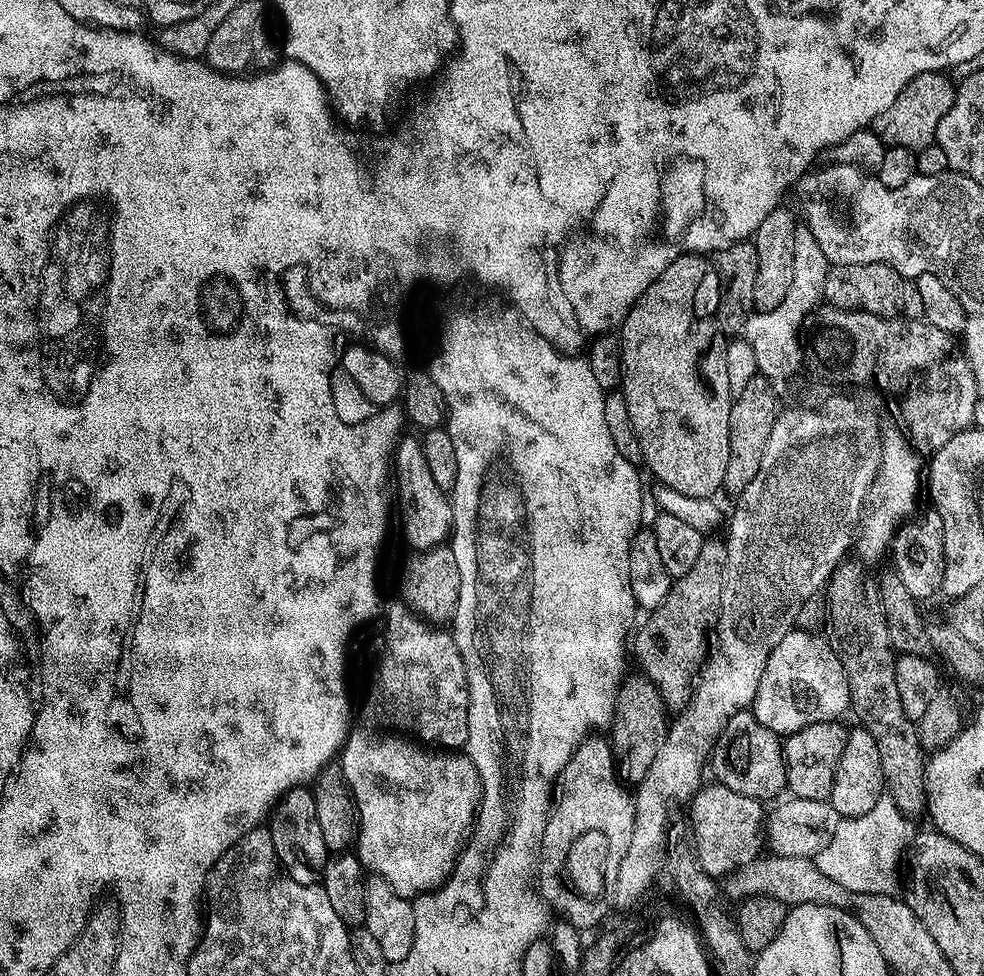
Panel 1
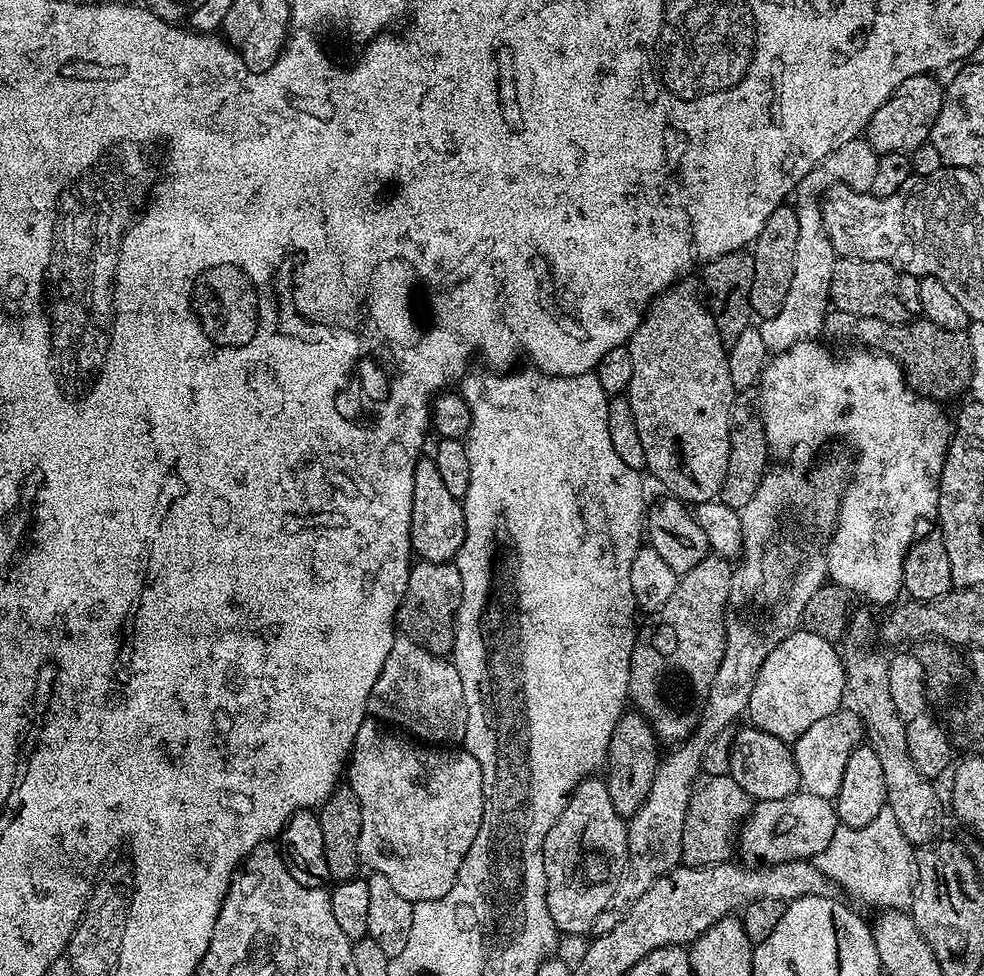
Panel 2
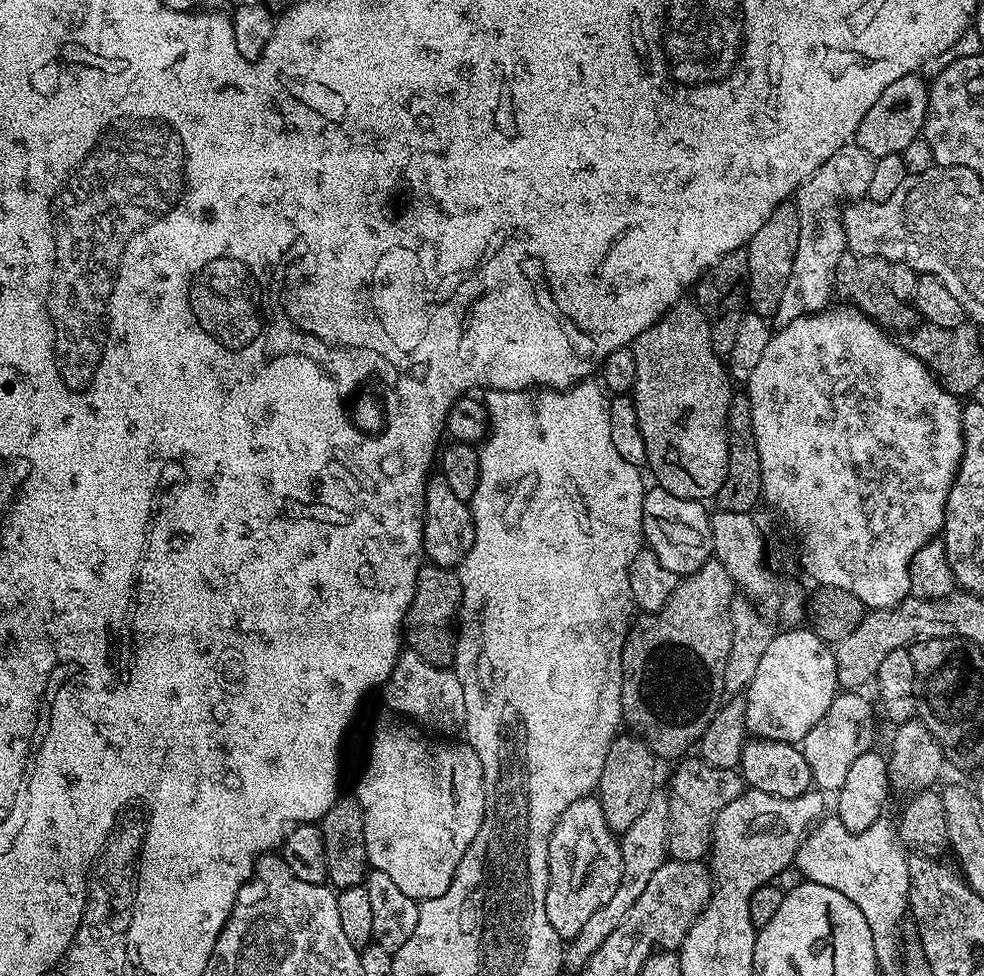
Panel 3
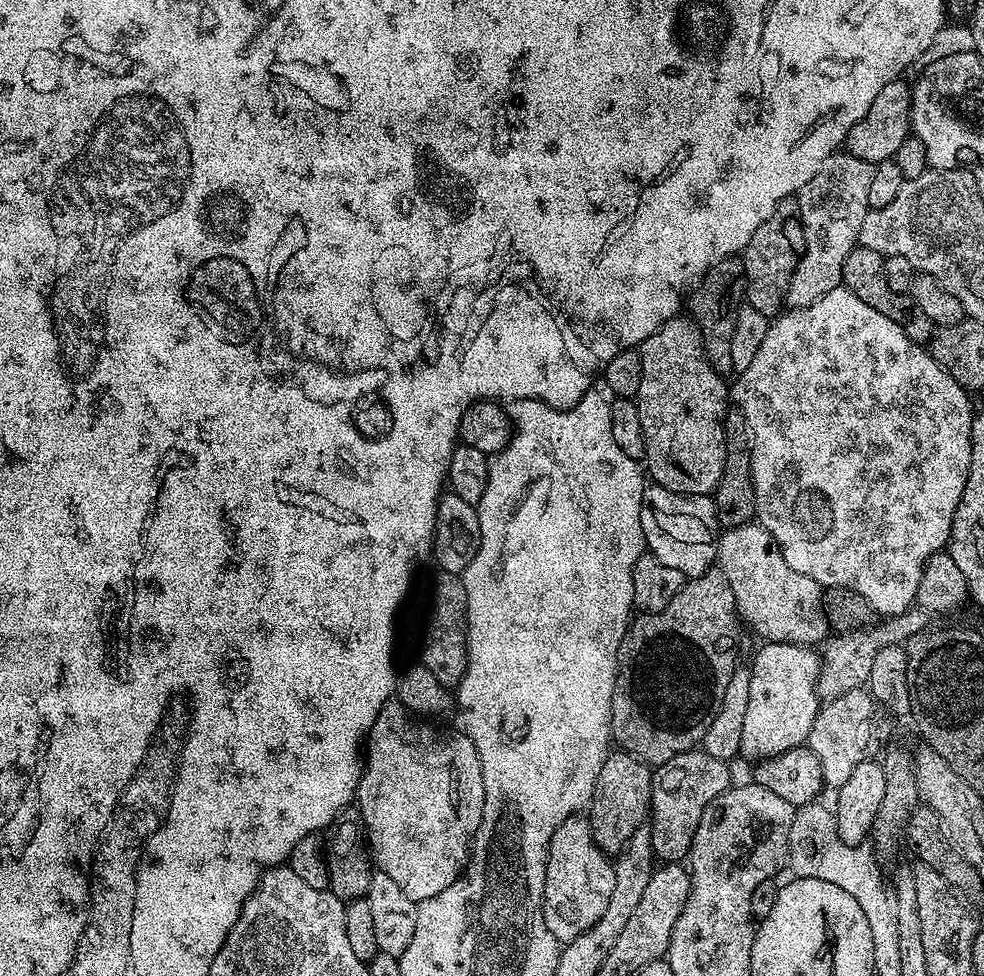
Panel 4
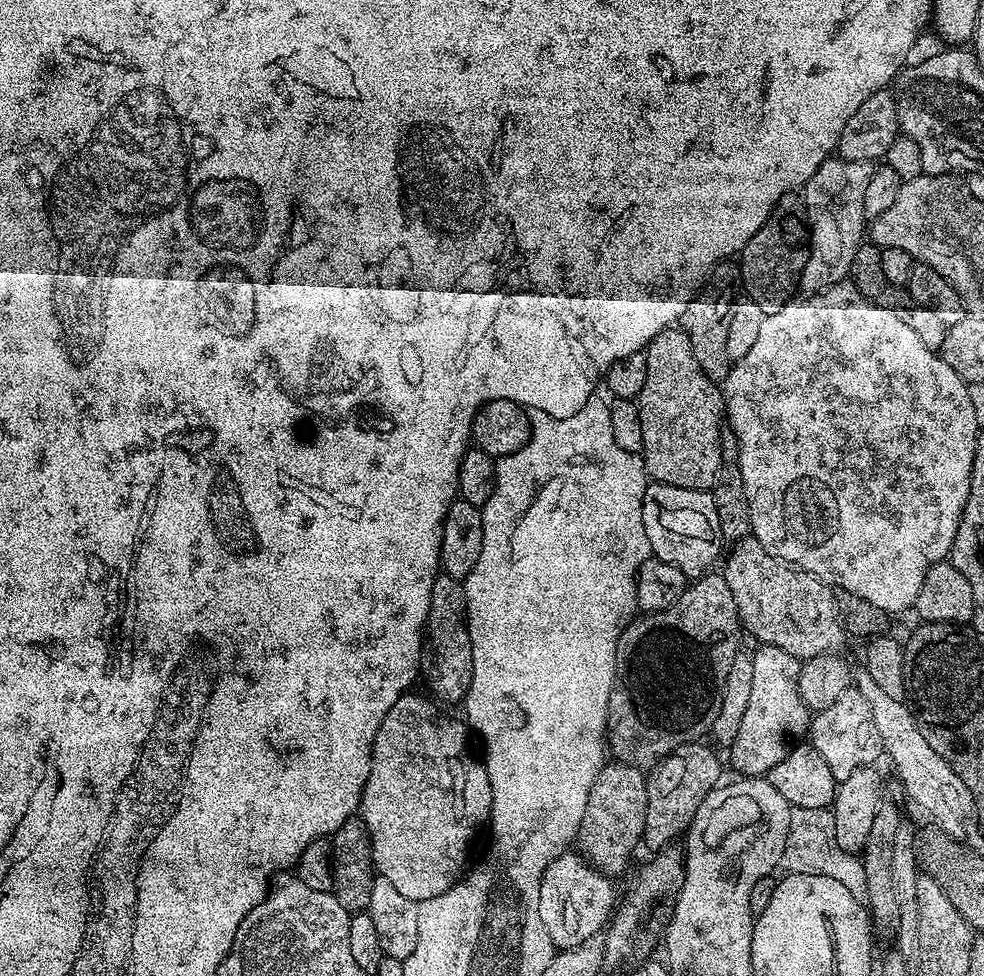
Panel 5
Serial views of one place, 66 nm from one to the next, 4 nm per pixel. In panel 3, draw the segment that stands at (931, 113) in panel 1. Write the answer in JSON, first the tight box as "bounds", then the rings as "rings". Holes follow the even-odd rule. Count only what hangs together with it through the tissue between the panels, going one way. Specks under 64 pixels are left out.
{"bounds":[854,74,928,157],"rings":[[[913,74],[898,78],[898,82],[890,82],[886,90],[882,90],[882,98],[866,110],[866,118],[858,122],[858,130],[854,143],[866,150],[872,157],[886,154],[902,154],[910,142],[921,139],[924,130],[924,119],[928,113],[928,84],[923,75]]]}

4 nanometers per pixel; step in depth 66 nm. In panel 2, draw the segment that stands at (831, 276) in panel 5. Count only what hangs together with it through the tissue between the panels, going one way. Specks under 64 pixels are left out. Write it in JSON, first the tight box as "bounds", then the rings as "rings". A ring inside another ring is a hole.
{"bounds":[758,138,878,353],"rings":[[[857,138],[838,146],[829,156],[823,160],[814,175],[807,176],[803,184],[796,187],[794,193],[794,207],[798,214],[798,250],[794,250],[794,278],[790,278],[790,290],[786,290],[786,302],[782,302],[782,310],[774,314],[774,318],[760,320],[758,327],[762,334],[762,342],[768,347],[769,353],[784,352],[790,346],[794,346],[799,340],[806,340],[817,335],[824,327],[824,318],[830,311],[830,274],[834,270],[834,262],[837,254],[828,237],[828,231],[824,225],[824,219],[820,213],[820,201],[822,194],[836,184],[850,186],[854,192],[866,192],[871,189],[874,182],[874,173],[878,166],[878,154],[868,145],[867,139]]]}

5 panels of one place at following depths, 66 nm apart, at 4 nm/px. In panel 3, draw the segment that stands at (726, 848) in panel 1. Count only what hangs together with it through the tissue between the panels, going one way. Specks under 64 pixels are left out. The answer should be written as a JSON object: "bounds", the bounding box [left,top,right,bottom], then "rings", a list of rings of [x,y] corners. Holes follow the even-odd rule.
{"bounds":[666,758,746,862],"rings":[[[684,758],[675,765],[672,785],[666,789],[668,798],[668,854],[682,862],[703,861],[712,846],[712,824],[722,808],[734,802],[746,790],[739,771],[716,769],[701,758]]]}

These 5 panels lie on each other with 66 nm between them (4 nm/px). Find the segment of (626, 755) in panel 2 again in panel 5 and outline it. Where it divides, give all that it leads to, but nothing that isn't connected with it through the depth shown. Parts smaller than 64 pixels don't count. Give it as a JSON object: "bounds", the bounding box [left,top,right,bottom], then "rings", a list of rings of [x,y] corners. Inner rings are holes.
{"bounds":[578,763,648,878],"rings":[[[605,763],[586,802],[586,814],[582,814],[578,851],[592,867],[602,875],[617,878],[628,868],[636,847],[641,847],[646,826],[646,786],[648,777],[633,764]]]}

